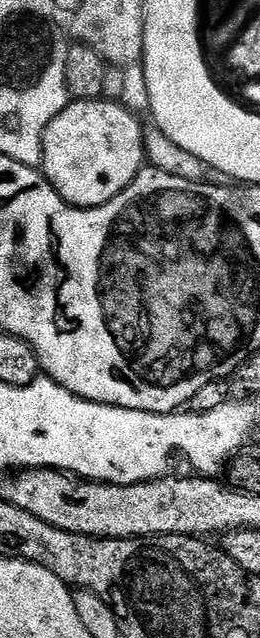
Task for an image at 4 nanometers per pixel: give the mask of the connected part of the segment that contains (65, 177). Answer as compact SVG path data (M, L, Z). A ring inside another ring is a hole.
M101 97L71 101L46 125L43 134L41 169L61 198L72 206L89 208L112 201L144 168L144 126L138 123L139 115L121 101L102 101Z

